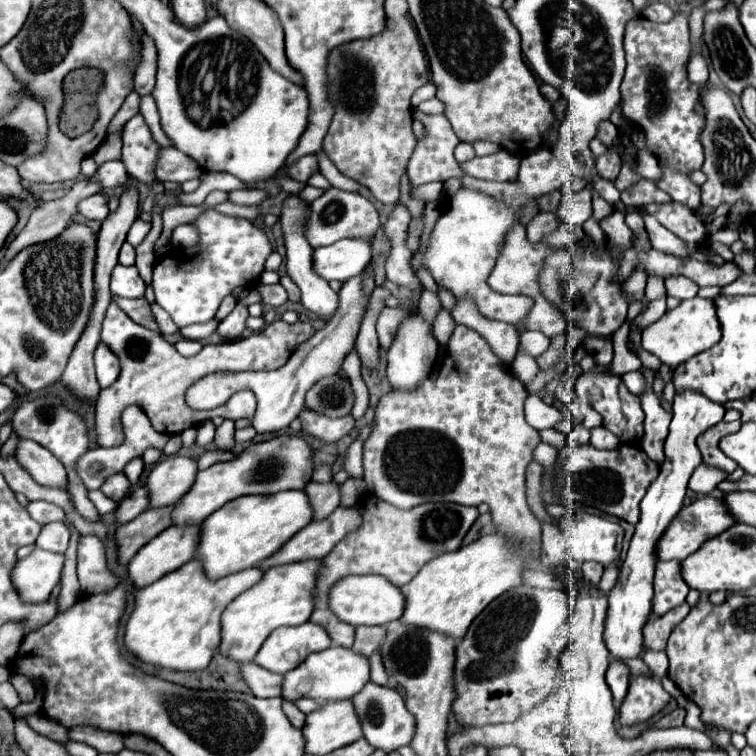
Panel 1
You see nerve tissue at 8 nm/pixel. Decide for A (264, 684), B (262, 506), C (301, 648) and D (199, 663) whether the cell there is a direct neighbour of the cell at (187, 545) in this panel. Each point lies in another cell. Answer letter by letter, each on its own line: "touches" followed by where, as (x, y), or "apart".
A: apart
B: touches (197, 541)
C: apart
D: touches (166, 574)

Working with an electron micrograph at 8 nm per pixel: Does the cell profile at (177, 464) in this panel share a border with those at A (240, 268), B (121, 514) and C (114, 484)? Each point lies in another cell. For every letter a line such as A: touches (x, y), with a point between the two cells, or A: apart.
A: apart
B: touches (147, 496)
C: apart

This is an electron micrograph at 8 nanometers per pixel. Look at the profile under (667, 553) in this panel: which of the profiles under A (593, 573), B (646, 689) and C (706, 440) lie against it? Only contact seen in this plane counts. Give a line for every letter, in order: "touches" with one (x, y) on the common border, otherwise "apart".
A: apart
B: apart
C: apart

